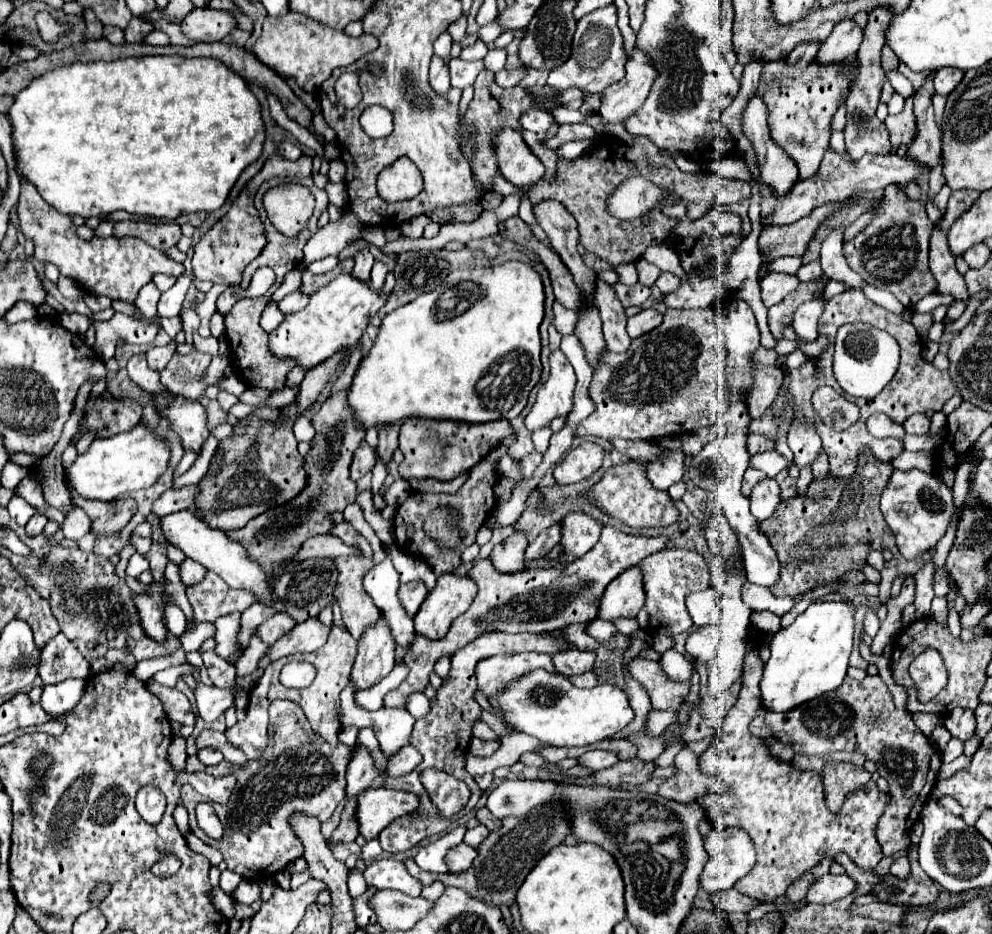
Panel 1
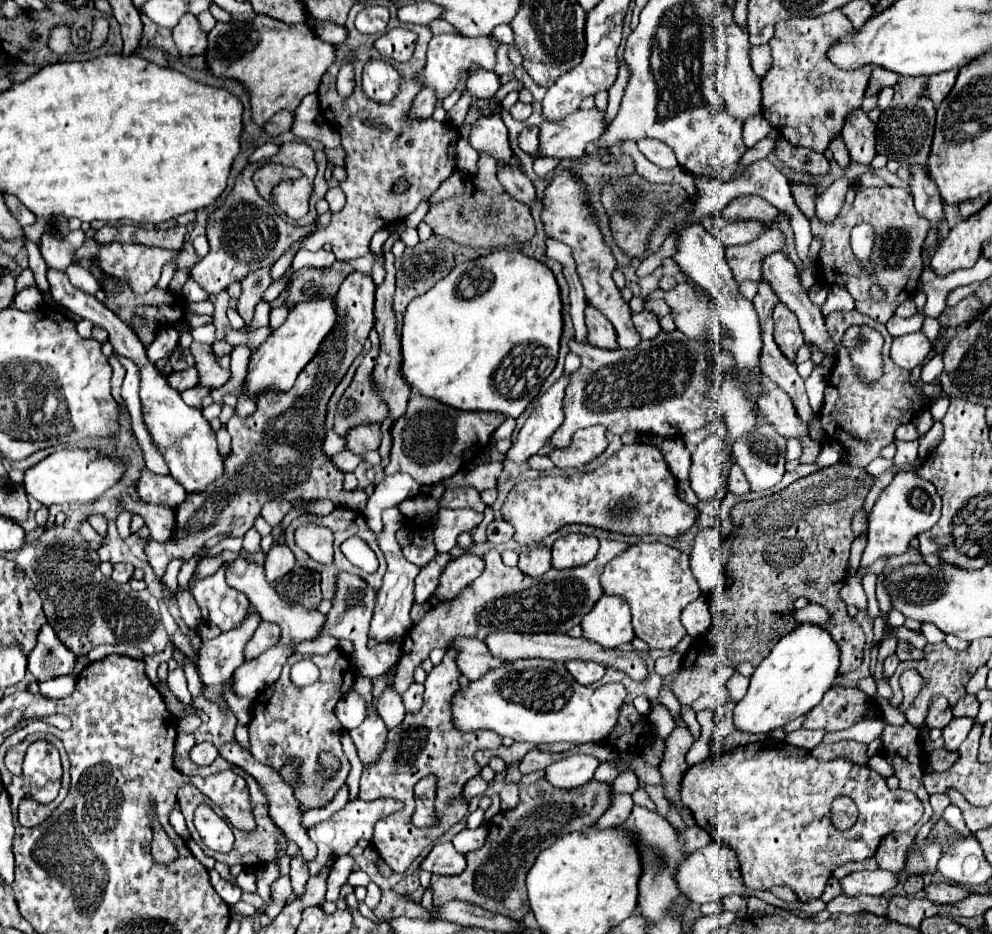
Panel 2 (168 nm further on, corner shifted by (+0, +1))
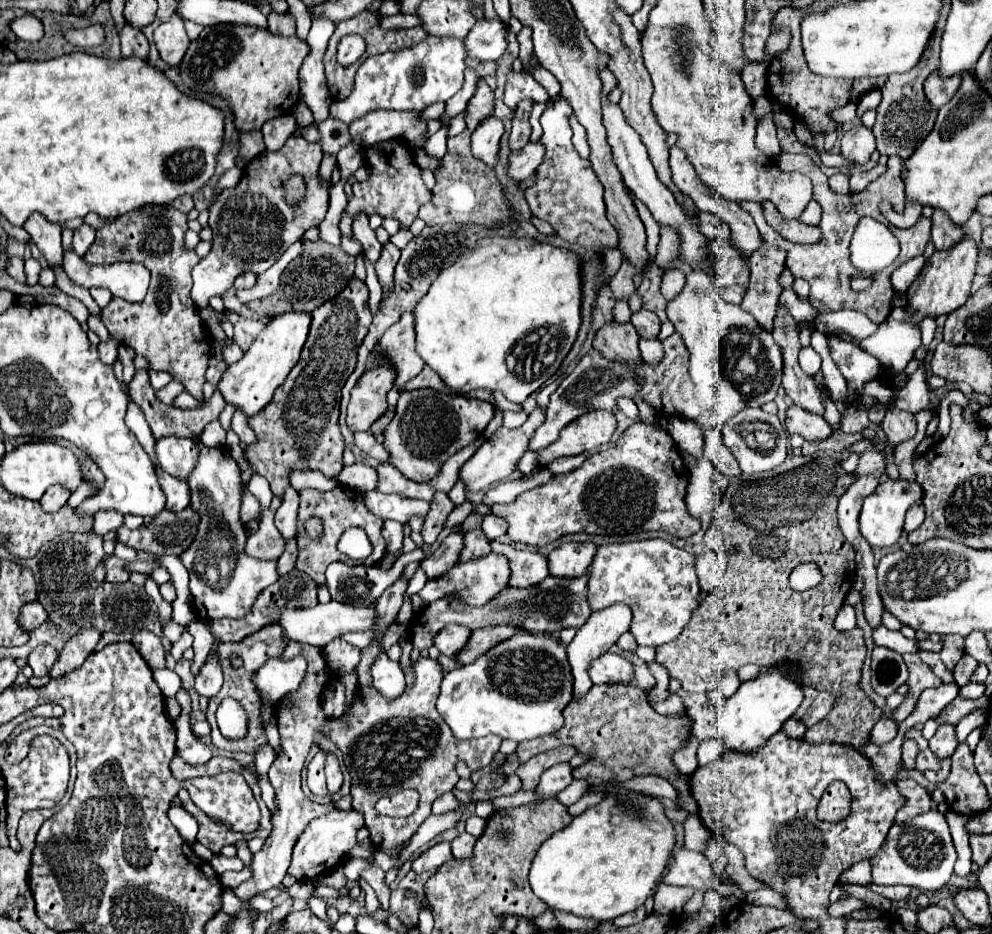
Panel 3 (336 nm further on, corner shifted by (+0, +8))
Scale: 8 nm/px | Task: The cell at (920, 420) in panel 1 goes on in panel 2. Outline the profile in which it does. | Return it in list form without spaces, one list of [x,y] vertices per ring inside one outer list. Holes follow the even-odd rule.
[[[904,423],[896,429],[896,439],[900,441],[912,441],[912,439],[918,439],[918,431],[916,431],[916,425],[914,423]]]

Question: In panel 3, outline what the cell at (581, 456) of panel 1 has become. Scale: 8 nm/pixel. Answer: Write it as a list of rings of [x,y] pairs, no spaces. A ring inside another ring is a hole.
[[[590,410],[588,414],[570,422],[558,440],[538,450],[538,466],[544,468],[562,456],[576,456],[606,444],[616,430],[616,416],[608,410]]]

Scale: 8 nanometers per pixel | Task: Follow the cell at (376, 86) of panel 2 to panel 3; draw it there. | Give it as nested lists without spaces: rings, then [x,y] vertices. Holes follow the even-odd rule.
[[[428,36],[412,48],[402,48],[396,52],[384,52],[370,56],[356,72],[356,84],[348,98],[334,102],[330,114],[338,120],[350,124],[374,110],[396,110],[422,112],[430,104],[450,100],[464,84],[464,58],[466,50],[460,38],[436,38]]]

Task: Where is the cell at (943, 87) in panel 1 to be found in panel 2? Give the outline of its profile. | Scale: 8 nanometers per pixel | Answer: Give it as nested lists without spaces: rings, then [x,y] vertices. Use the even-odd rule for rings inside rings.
[[[950,69],[950,71],[944,71],[944,73],[938,73],[938,75],[932,75],[928,79],[928,97],[934,101],[934,105],[938,107],[942,103],[942,99],[950,93],[952,85],[956,83],[956,69]]]

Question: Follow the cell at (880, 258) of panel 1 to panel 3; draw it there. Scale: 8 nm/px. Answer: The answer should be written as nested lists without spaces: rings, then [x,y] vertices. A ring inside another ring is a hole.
[[[780,154],[778,156],[778,166],[782,170],[796,170],[796,172],[802,172],[806,174],[812,184],[814,184],[814,200],[820,204],[822,208],[822,234],[824,234],[824,240],[818,242],[818,244],[812,244],[812,246],[800,246],[800,244],[792,244],[788,240],[784,240],[780,234],[776,234],[776,230],[772,230],[768,226],[768,236],[764,236],[764,240],[768,244],[776,244],[780,248],[784,248],[788,252],[788,258],[786,258],[786,268],[794,274],[794,276],[800,276],[804,280],[810,282],[810,302],[812,306],[824,314],[824,312],[836,312],[836,310],[858,310],[862,314],[866,314],[868,318],[874,324],[880,324],[884,322],[890,314],[890,300],[894,296],[894,290],[890,286],[890,274],[902,266],[904,262],[912,260],[914,256],[920,256],[924,254],[928,242],[930,242],[930,220],[928,218],[920,218],[920,222],[914,226],[914,228],[908,228],[908,230],[900,230],[896,226],[890,224],[890,230],[894,232],[894,236],[898,238],[900,242],[900,254],[898,258],[888,266],[884,268],[882,272],[876,274],[876,280],[872,282],[872,286],[860,294],[856,294],[852,288],[850,288],[850,278],[856,276],[856,268],[852,266],[850,262],[850,240],[852,240],[852,232],[858,224],[858,220],[862,216],[870,216],[874,220],[886,220],[880,212],[880,202],[887,200],[892,204],[892,208],[898,213],[903,213],[905,207],[905,190],[902,176],[902,160],[898,156],[891,156],[888,158],[888,164],[886,164],[886,172],[882,174],[876,180],[872,182],[864,192],[860,194],[846,194],[846,196],[838,196],[834,194],[830,188],[828,188],[828,178],[826,174],[820,170],[820,166],[808,156],[808,154]]]

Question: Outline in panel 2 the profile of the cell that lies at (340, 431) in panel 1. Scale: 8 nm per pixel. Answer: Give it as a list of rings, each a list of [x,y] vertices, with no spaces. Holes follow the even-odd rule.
[[[372,347],[368,355],[358,365],[352,383],[342,393],[334,417],[334,431],[340,437],[346,437],[350,429],[356,425],[372,425],[382,423],[388,415],[386,405],[380,401],[380,395],[374,385],[370,385],[370,373],[376,365],[378,347]]]

